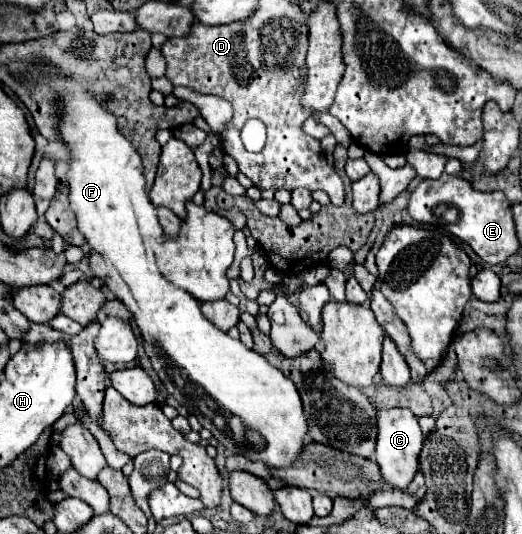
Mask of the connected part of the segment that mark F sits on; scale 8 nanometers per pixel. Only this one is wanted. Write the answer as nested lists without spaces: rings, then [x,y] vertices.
[[[52,78],[54,86],[62,96],[62,124],[60,138],[70,150],[70,204],[78,218],[78,228],[92,246],[90,270],[94,276],[102,278],[108,290],[122,300],[134,314],[136,326],[142,332],[146,354],[152,360],[156,374],[160,376],[166,392],[174,396],[190,414],[194,414],[204,428],[208,428],[214,438],[236,454],[244,454],[250,460],[264,462],[276,468],[290,466],[298,458],[300,450],[306,446],[306,416],[302,410],[300,394],[292,380],[288,380],[278,368],[268,364],[268,360],[254,350],[248,350],[240,340],[230,338],[226,332],[214,328],[200,312],[200,302],[188,292],[176,288],[168,282],[156,266],[156,256],[152,244],[162,240],[164,230],[160,230],[156,208],[146,196],[146,182],[142,176],[142,158],[132,148],[132,144],[118,132],[116,118],[106,112],[96,96],[84,92],[74,80]]]

